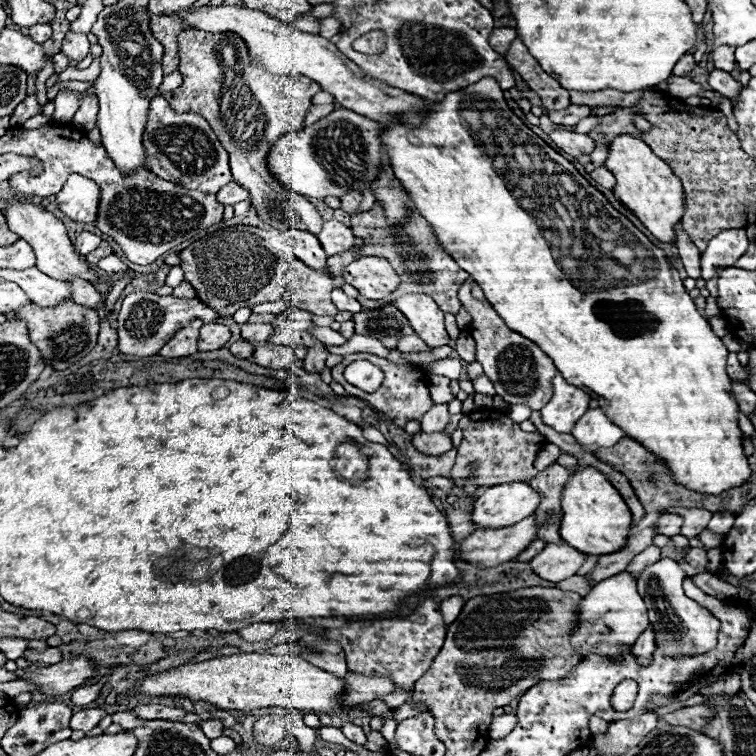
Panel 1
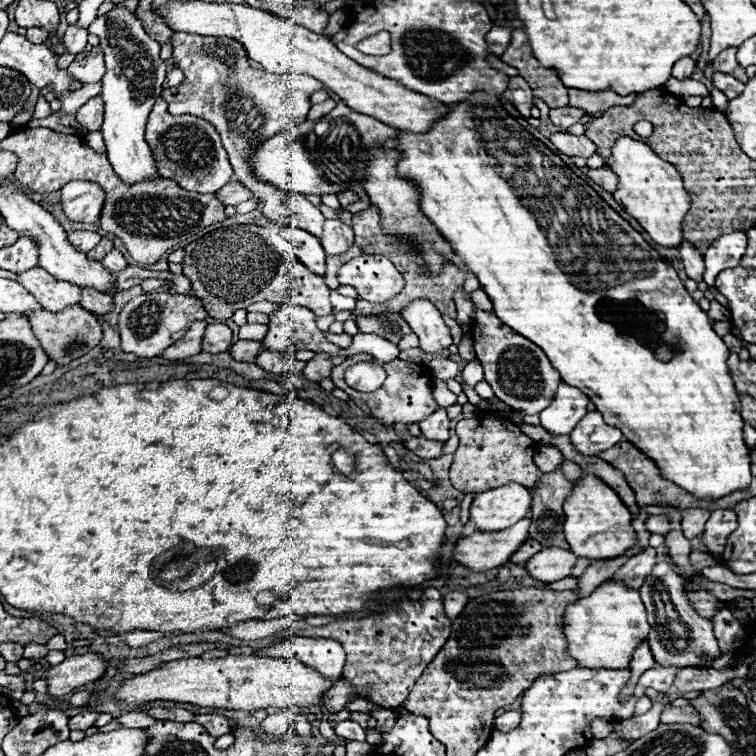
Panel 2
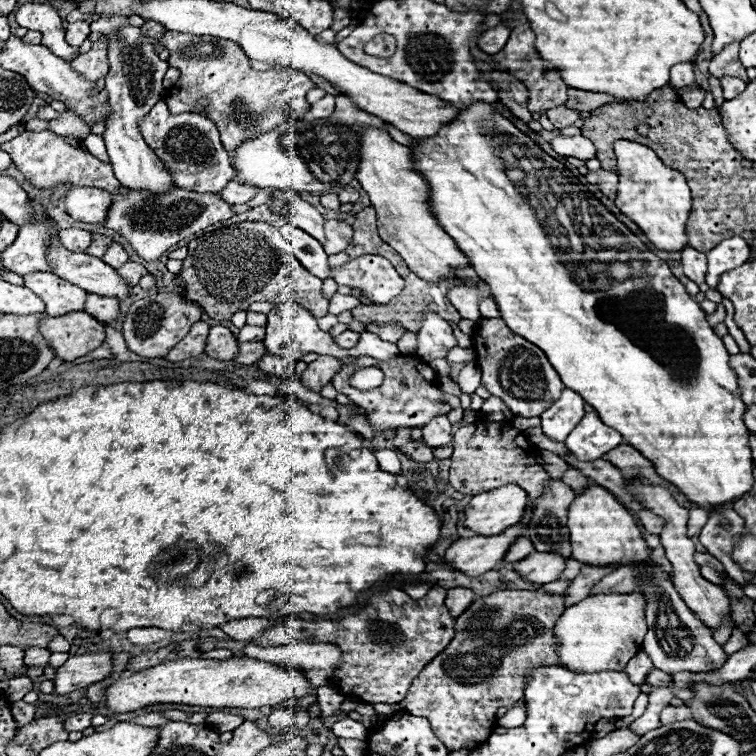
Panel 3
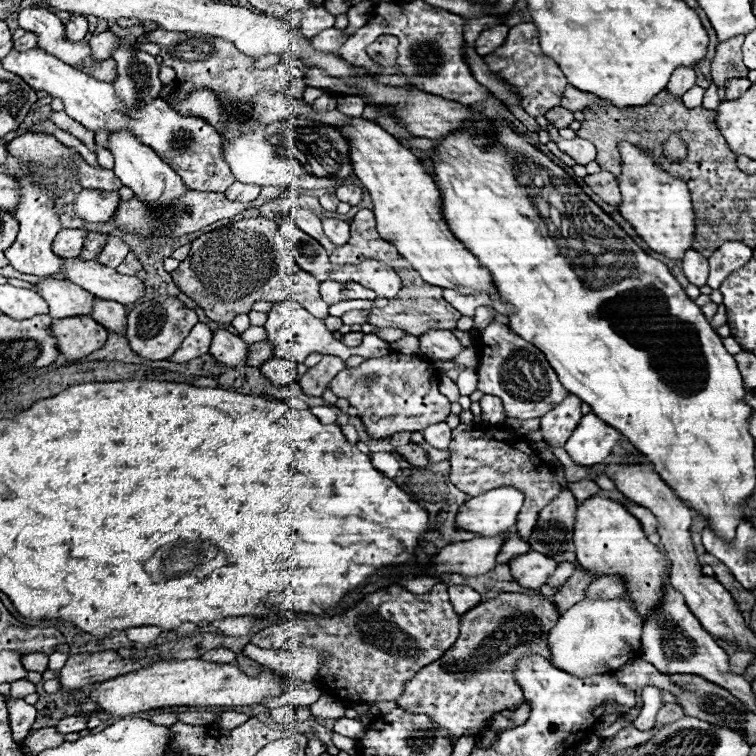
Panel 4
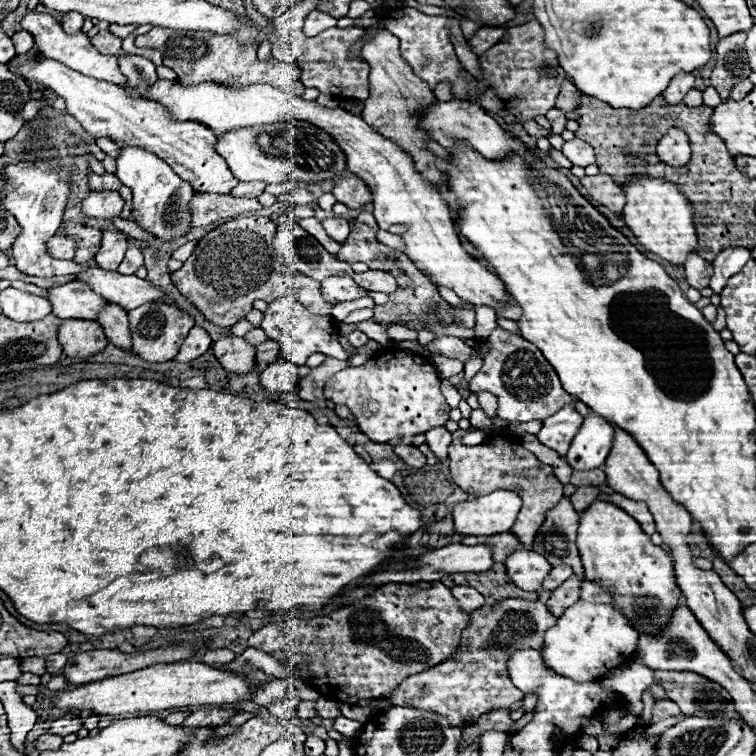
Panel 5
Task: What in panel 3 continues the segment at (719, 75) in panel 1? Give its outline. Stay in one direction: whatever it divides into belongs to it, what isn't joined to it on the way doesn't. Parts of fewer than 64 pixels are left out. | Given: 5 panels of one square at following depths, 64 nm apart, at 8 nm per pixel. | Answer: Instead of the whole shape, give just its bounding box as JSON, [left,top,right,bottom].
[720,76,746,100]

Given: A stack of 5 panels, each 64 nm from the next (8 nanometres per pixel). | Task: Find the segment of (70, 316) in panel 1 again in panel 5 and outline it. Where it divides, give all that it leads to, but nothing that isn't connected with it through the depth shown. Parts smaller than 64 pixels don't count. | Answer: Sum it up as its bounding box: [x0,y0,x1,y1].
[58,320,108,358]

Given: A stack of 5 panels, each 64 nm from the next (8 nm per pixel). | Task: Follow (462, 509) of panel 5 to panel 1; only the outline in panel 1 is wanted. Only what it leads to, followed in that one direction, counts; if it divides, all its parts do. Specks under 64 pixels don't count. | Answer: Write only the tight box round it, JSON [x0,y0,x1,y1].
[472,482,540,528]

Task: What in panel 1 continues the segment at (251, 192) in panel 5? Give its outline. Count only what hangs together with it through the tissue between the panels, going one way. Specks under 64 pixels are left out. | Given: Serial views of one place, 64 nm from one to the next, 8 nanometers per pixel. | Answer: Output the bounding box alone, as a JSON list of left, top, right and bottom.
[216,182,248,206]

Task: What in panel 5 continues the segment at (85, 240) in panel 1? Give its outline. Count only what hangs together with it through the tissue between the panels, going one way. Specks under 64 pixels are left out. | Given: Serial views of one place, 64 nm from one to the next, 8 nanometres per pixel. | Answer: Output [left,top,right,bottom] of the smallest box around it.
[48,234,76,260]

